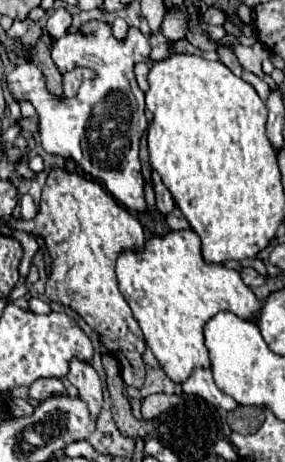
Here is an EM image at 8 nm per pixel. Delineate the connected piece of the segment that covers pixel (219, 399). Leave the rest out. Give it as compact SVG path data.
M196 367L196 369L190 373L190 377L188 377L184 383L180 383L180 387L182 387L184 393L188 393L188 395L198 395L198 397L206 399L208 403L212 403L212 405L216 405L216 407L222 407L222 409L226 409L226 411L232 411L232 409L238 405L230 395L222 393L222 391L216 387L216 383L214 383L214 379L212 379L212 373L210 373L206 367Z

